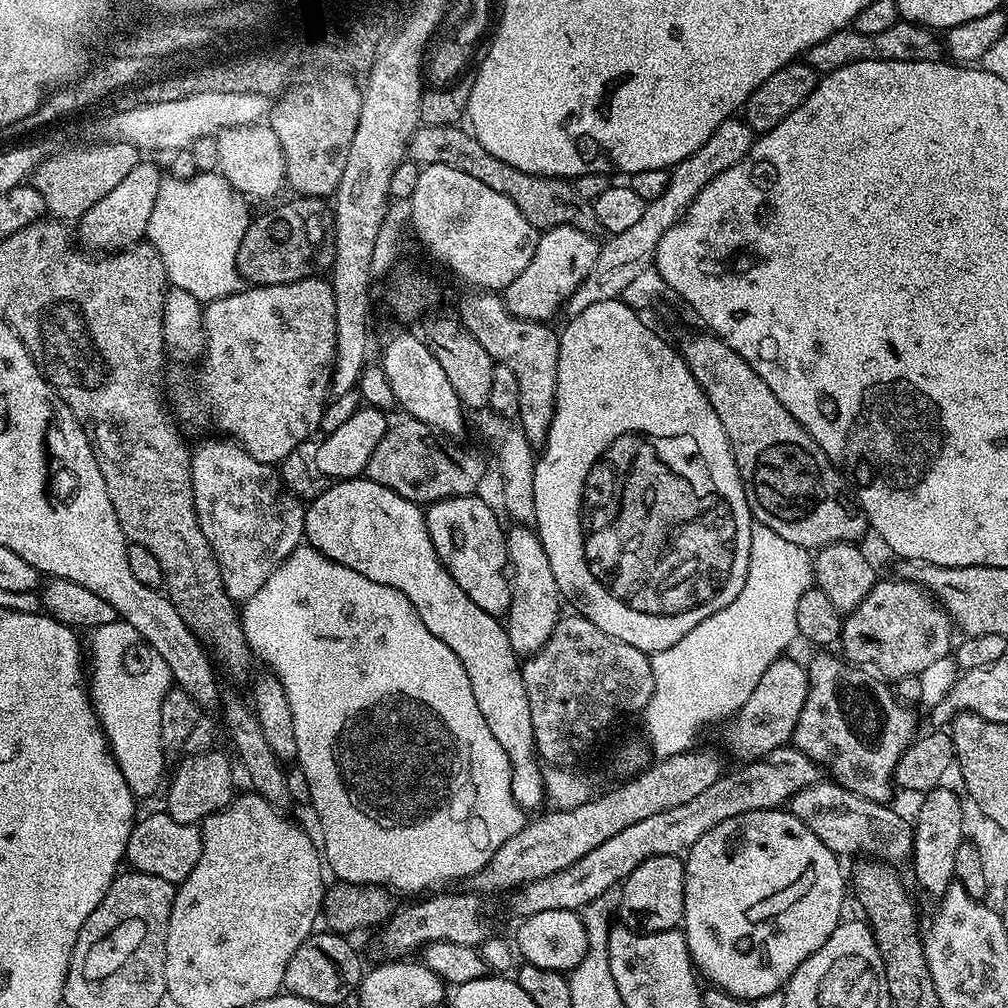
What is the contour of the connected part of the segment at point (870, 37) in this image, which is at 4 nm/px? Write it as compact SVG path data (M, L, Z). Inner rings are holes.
M900 20L890 30L882 30L882 34L858 34L855 30L845 30L830 34L822 42L818 42L807 53L807 63L817 73L833 72L847 64L866 62L867 60L939 60L942 56L942 40L931 28L912 24L909 20Z

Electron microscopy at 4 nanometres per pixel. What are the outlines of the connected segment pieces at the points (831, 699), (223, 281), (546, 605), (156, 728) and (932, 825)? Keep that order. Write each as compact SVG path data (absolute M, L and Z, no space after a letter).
M816 656L812 661L807 661L808 693L802 706L802 714L798 714L791 743L821 769L827 772L828 768L832 775L829 777L846 790L857 792L867 800L891 801L896 763L918 732L916 716L908 709L911 707L901 703L889 685L888 688L884 685L887 683L883 679L875 678L876 680L868 680L857 688L848 688L849 661L837 656Z
M216 170L197 171L188 180L161 179L158 198L154 198L154 210L150 210L146 240L162 258L168 281L173 287L186 290L186 294L192 294L201 302L217 300L241 291L242 281L236 269L236 259L238 246L250 223L250 215L244 209L243 202L241 193L232 188L228 179Z
M513 523L504 534L508 551L508 568L512 585L512 601L506 613L506 627L510 646L517 657L533 656L554 634L554 626L562 618L560 604L562 597L554 582L554 570L550 570L550 558L546 558L546 550L542 546L535 529L527 524Z
M122 619L110 622L110 626L91 629L90 636L92 636L92 660L90 656L92 709L96 712L104 737L108 739L108 749L116 759L118 770L122 772L122 778L127 781L133 797L152 796L156 792L155 780L164 772L166 752L160 742L160 711L166 694L174 686L170 666L166 666L160 655Z
M939 786L923 797L920 809L914 819L912 854L910 865L916 871L916 880L933 898L943 896L949 884L953 883L955 868L954 854L965 839L962 828L961 797L956 797L946 786Z

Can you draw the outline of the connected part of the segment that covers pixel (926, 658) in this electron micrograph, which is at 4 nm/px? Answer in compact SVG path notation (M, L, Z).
M891 578L892 580L877 579L872 592L862 598L862 602L853 611L843 617L840 630L839 647L844 647L843 655L853 665L873 664L879 675L884 678L899 678L902 676L920 676L927 668L932 668L944 655L951 653L954 648L954 625L952 619L944 611L944 607L933 598L925 588L919 588L908 580Z

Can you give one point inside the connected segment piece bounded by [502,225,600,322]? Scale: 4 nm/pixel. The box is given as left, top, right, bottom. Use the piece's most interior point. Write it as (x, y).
(563, 258)

